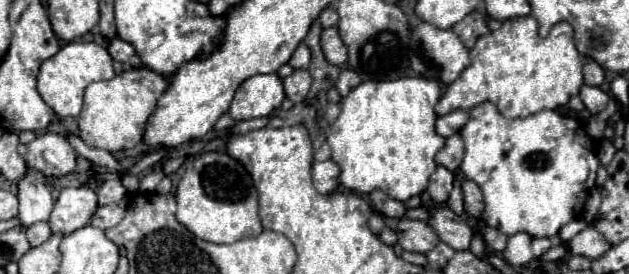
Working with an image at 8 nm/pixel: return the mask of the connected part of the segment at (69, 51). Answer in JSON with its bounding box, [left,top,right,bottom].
[38,41,114,117]

